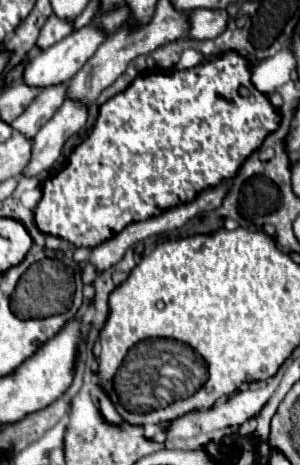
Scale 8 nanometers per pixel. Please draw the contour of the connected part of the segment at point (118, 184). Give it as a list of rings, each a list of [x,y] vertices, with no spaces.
[[[224,53],[220,55],[218,59],[212,59],[212,61],[204,61],[202,65],[198,67],[192,67],[192,69],[184,69],[184,71],[168,71],[168,73],[150,73],[150,75],[144,75],[144,77],[138,77],[124,93],[118,93],[116,97],[112,97],[110,101],[106,101],[102,107],[100,107],[100,113],[98,113],[98,119],[96,119],[96,125],[94,125],[94,133],[90,133],[82,145],[78,145],[70,159],[68,159],[68,165],[54,177],[46,179],[44,185],[42,185],[42,199],[36,207],[36,225],[42,233],[50,233],[54,237],[60,237],[60,239],[68,239],[70,243],[74,243],[76,247],[96,247],[100,245],[102,241],[114,237],[116,233],[120,233],[126,225],[130,223],[136,223],[136,221],[144,221],[144,219],[150,219],[152,215],[160,215],[164,213],[166,209],[172,209],[180,203],[188,203],[192,201],[200,191],[208,189],[208,187],[214,187],[218,183],[222,183],[224,179],[230,179],[238,173],[240,165],[256,151],[260,149],[264,137],[268,137],[268,133],[276,131],[280,125],[280,113],[278,109],[270,103],[268,95],[260,93],[254,83],[250,81],[250,63],[248,59],[240,57],[238,53]]]

